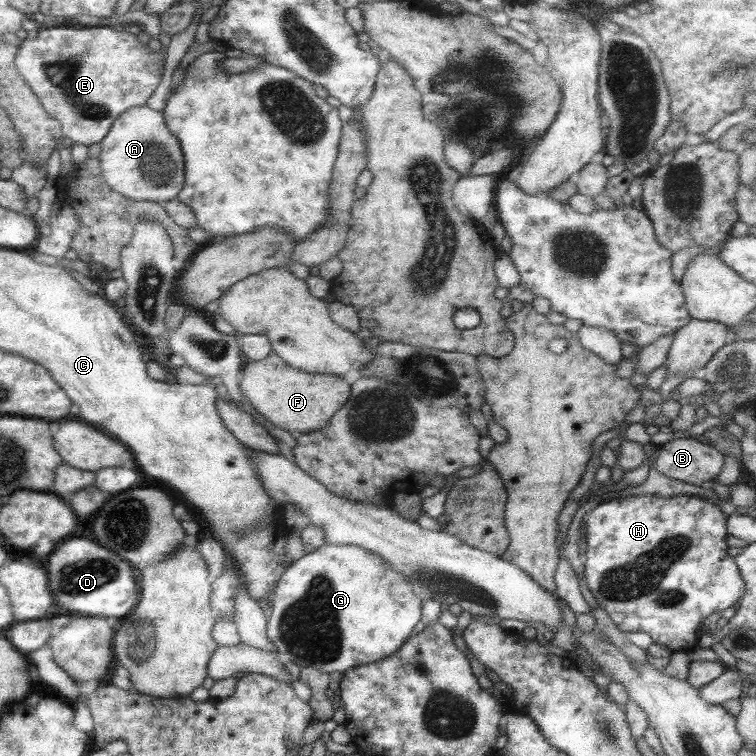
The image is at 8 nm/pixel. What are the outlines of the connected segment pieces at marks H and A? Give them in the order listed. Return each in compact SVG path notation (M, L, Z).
M628 491L619 494L618 496L610 499L609 501L599 502L595 507L585 512L582 525L585 529L586 547L584 570L582 576L591 596L595 598L595 602L599 605L611 622L615 624L621 632L645 632L652 638L655 644L661 644L670 651L684 651L695 647L702 624L703 617L711 614L712 612L721 612L725 608L735 607L741 595L745 590L745 584L739 576L737 566L734 564L733 558L727 554L727 543L725 538L727 532L725 530L725 523L727 516L721 512L719 502L714 495L706 492L693 496L693 494L675 494L663 498L657 494L628 494Z
M135 106L121 112L99 140L98 167L107 186L125 198L137 201L165 203L173 200L183 186L183 161L177 138L167 130L161 111L147 106Z

